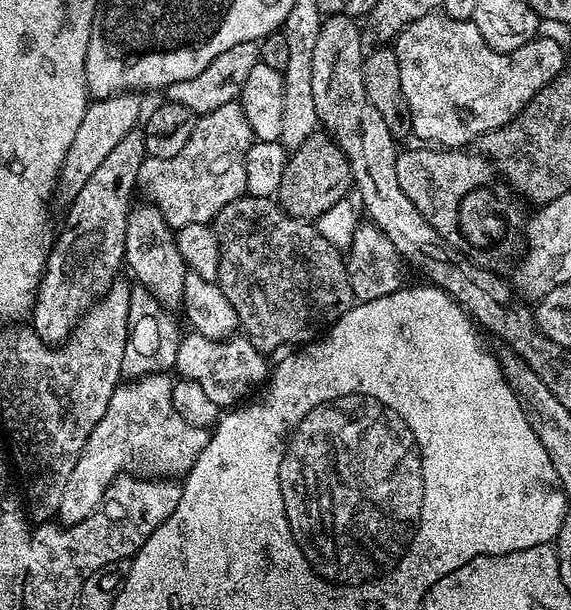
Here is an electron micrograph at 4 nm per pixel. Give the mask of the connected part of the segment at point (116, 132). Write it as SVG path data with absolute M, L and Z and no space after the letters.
M126 92L112 94L110 98L99 98L86 105L83 120L75 132L75 140L71 140L71 148L67 148L67 156L61 165L61 174L57 177L55 194L58 199L62 198L62 203L73 202L79 188L83 188L87 180L91 180L91 175L99 169L99 164L103 164L103 160L107 160L107 156L115 149L115 144L119 144L119 140L123 140L127 132L138 129L143 118L141 98L140 93Z

